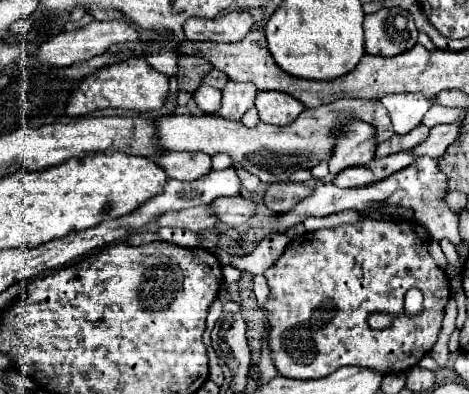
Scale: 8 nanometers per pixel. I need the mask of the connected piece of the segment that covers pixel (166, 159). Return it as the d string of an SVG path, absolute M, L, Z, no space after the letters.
M170 151L166 155L160 155L158 163L170 179L182 181L200 179L200 175L208 175L208 171L212 171L212 157L196 151Z

